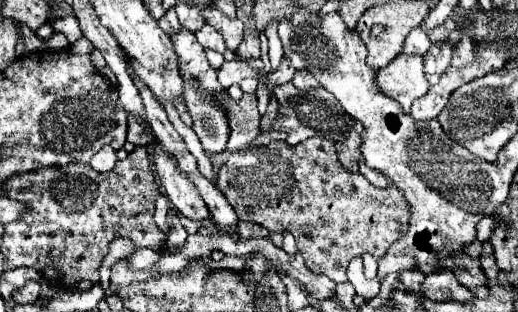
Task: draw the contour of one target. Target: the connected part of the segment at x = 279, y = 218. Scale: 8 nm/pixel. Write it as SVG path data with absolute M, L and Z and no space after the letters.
M311 138L297 146L285 142L271 142L265 148L251 148L247 152L233 152L221 166L217 176L219 190L227 196L227 202L235 208L239 220L255 222L271 232L289 230L297 238L297 248L305 258L305 264L315 274L325 274L333 282L345 282L345 270L351 258L371 252L375 258L383 256L383 250L391 242L397 242L409 228L411 206L403 198L397 186L375 188L365 176L343 170L335 156L331 140Z

